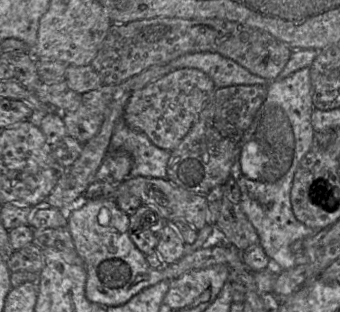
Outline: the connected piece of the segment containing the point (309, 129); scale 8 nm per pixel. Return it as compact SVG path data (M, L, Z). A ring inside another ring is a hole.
M306 67L283 80L270 81L266 88L266 98L240 141L241 176L239 176L237 185L241 191L241 208L256 229L260 246L276 265L282 269L292 269L296 266L296 262L295 254L290 249L291 244L298 239L303 240L311 237L320 231L298 221L293 213L291 203L294 175L301 160L311 150L314 139L314 130L311 124L314 106L310 69Z

